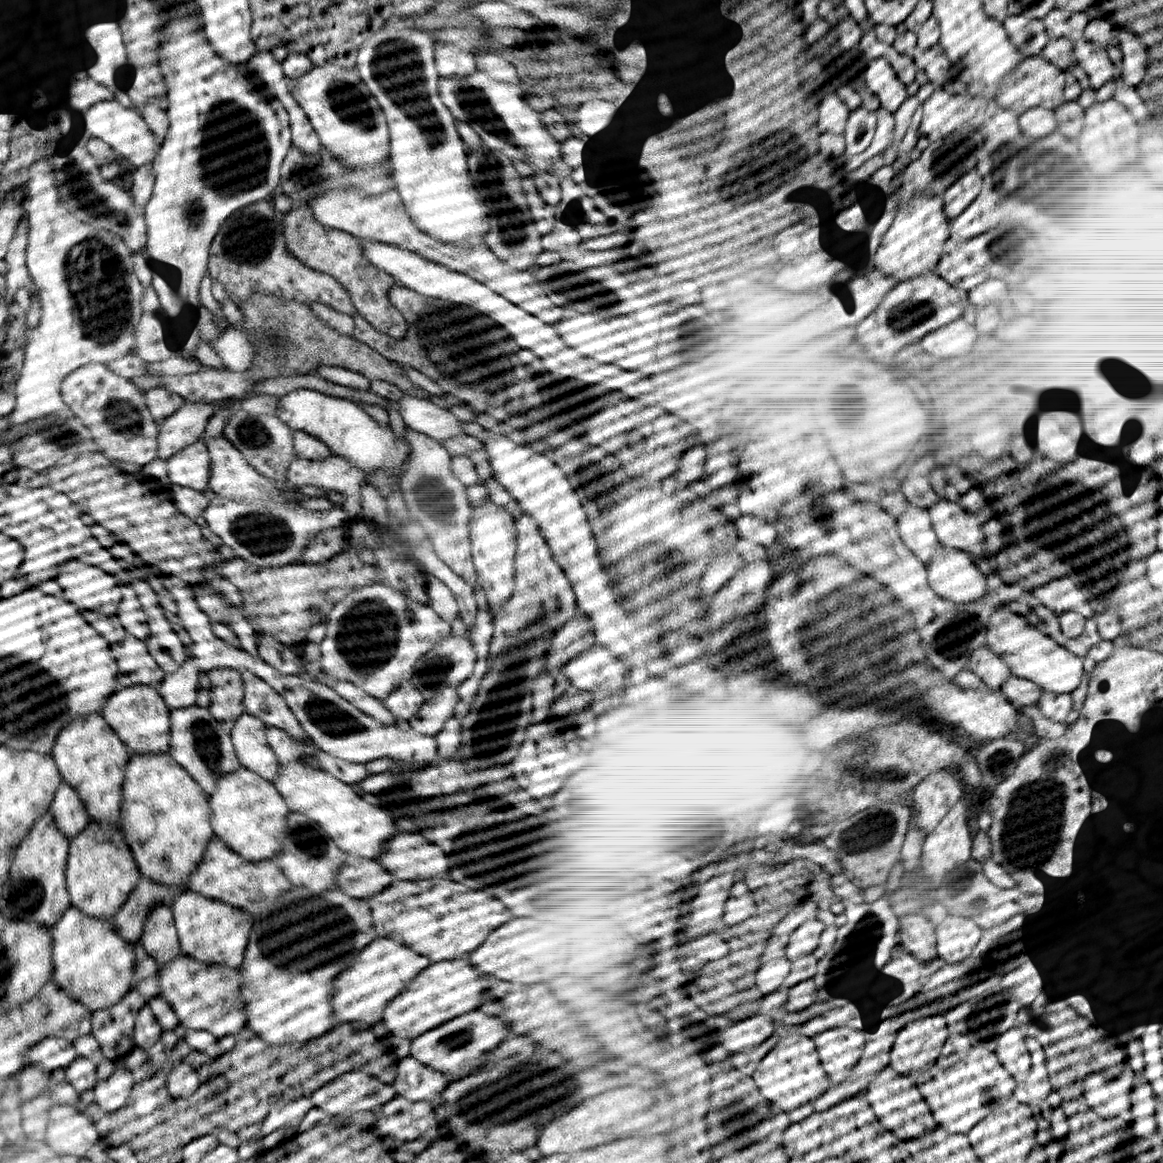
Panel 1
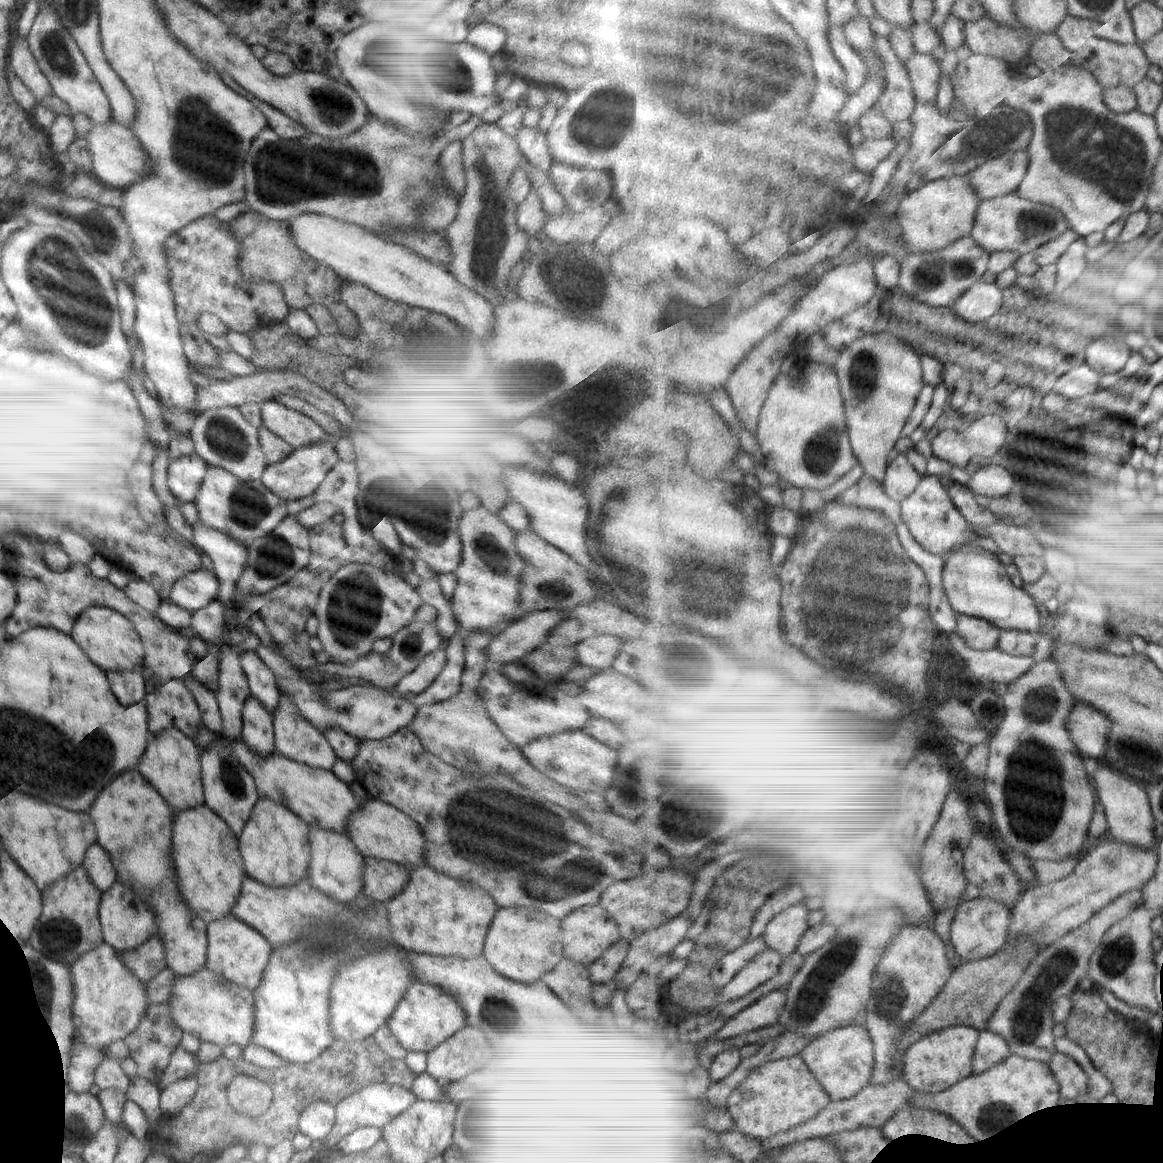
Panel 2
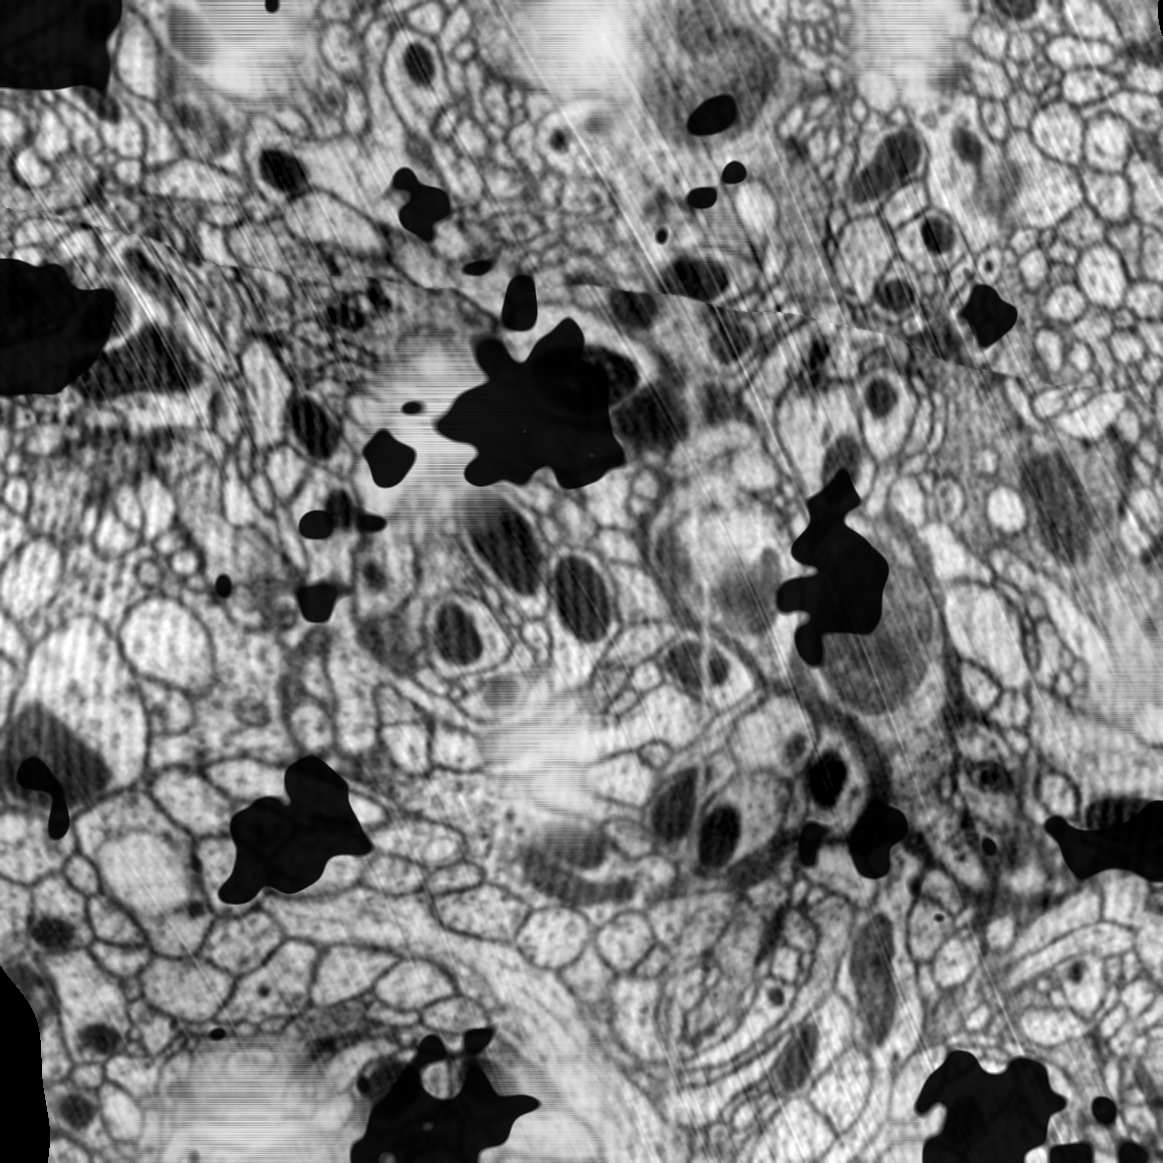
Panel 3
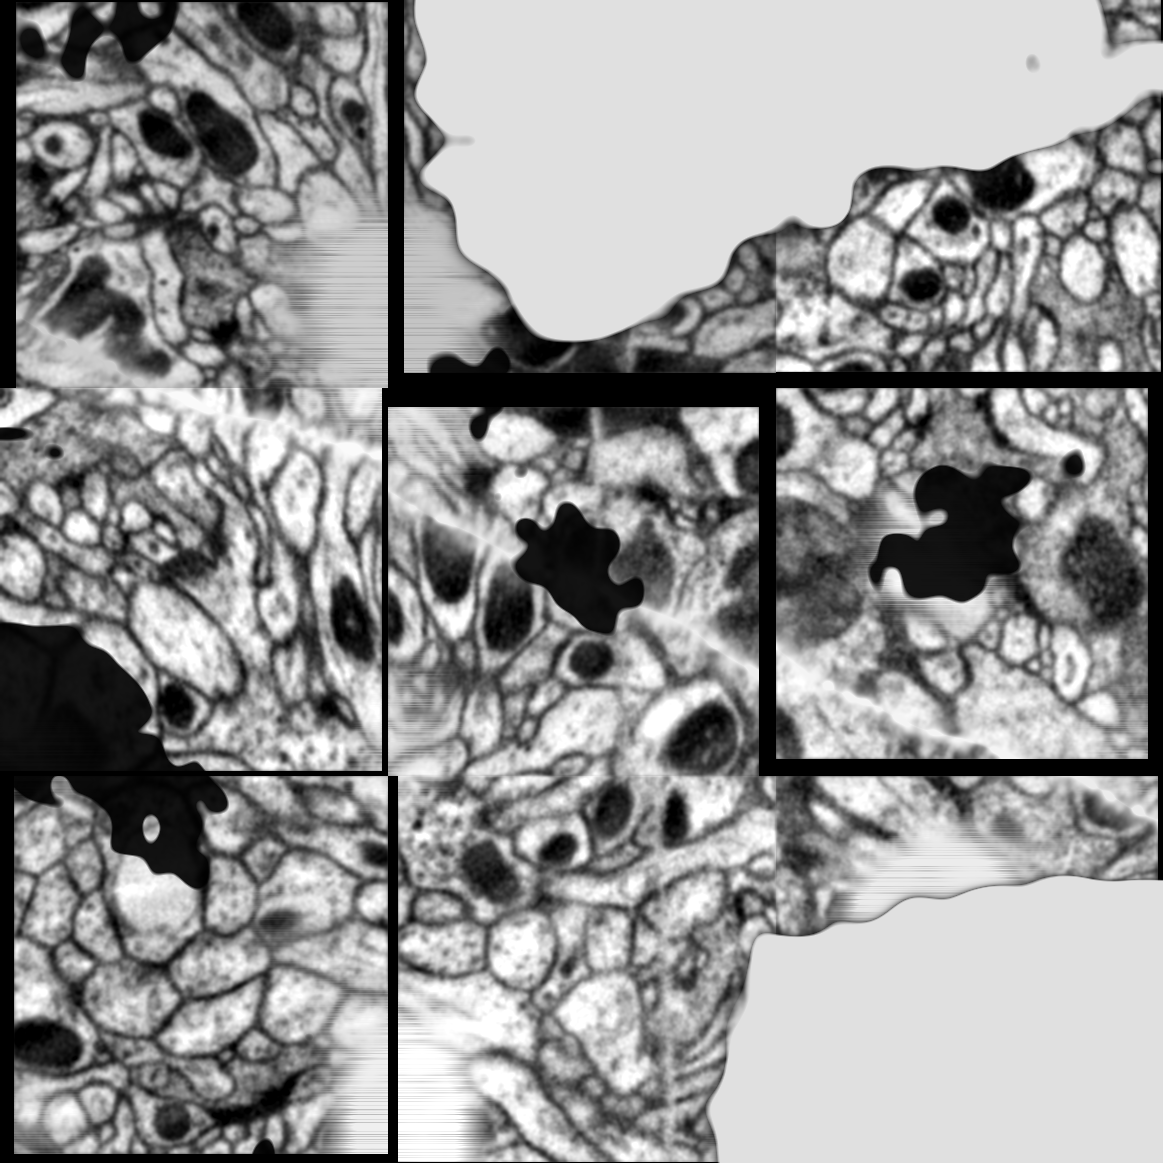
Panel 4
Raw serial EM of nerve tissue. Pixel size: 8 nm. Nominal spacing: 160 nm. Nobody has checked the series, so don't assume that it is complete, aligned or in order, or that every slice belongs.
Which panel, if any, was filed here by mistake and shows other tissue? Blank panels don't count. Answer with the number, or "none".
none

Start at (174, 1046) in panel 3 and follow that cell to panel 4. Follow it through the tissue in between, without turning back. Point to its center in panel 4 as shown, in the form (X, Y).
(100, 1101)

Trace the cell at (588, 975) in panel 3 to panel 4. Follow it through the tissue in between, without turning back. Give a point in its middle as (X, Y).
(568, 920)

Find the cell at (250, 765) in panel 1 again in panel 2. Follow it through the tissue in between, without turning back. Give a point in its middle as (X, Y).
(256, 728)

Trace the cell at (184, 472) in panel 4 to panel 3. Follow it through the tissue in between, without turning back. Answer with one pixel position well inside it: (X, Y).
(226, 553)

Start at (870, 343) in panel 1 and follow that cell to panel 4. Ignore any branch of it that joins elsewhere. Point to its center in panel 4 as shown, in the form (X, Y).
(919, 283)

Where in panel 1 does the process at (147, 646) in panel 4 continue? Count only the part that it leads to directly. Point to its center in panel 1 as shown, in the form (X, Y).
(90, 588)

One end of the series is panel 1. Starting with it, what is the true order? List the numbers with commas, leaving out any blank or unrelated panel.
1, 2, 3, 4

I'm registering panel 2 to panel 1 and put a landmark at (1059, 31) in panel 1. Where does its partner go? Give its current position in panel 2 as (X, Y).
(1144, 22)

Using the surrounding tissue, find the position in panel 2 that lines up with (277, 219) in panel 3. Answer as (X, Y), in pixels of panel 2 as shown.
(265, 223)

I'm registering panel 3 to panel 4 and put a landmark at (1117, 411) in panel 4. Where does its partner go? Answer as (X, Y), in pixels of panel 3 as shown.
(1102, 409)

